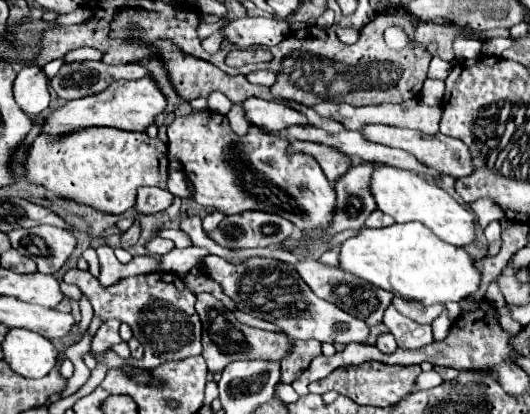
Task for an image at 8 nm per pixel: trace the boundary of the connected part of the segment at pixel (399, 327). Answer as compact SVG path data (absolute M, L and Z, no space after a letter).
M392 304L384 312L383 323L390 328L392 336L398 342L398 348L418 350L418 348L424 348L426 344L432 342L432 328L430 326L422 326L422 324L412 322L410 318L402 316Z

